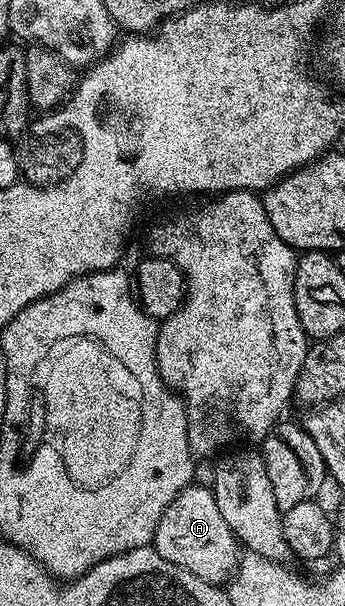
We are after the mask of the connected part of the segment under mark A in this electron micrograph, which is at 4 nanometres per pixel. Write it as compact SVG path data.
M195 482L183 488L178 498L166 506L156 527L154 547L158 555L166 558L166 562L182 570L190 570L194 578L202 578L217 586L223 585L235 573L238 563L236 535L230 526L226 526L226 518L222 518L218 511L218 502L211 487Z

